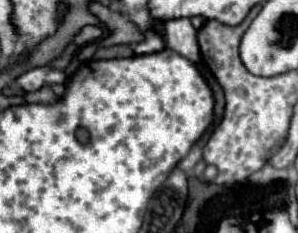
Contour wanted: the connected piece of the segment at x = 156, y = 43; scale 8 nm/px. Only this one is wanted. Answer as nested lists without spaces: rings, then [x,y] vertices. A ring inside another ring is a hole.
[[[150,29],[150,31],[146,33],[146,39],[134,47],[134,53],[136,53],[136,55],[146,55],[146,53],[162,51],[162,49],[164,49],[164,41],[162,41],[160,33],[154,31],[154,29]]]

